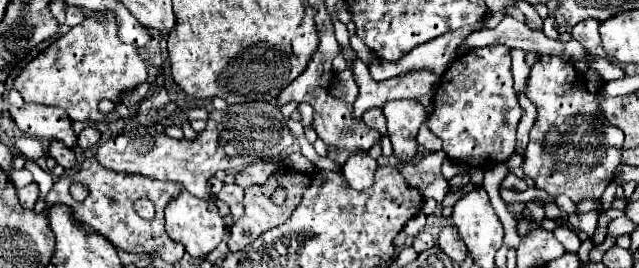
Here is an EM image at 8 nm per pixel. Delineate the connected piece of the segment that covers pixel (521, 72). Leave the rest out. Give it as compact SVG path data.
M513 48L511 50L511 58L513 58L513 78L515 78L515 90L521 92L525 90L525 80L529 76L529 66L525 62L525 50L521 48Z

